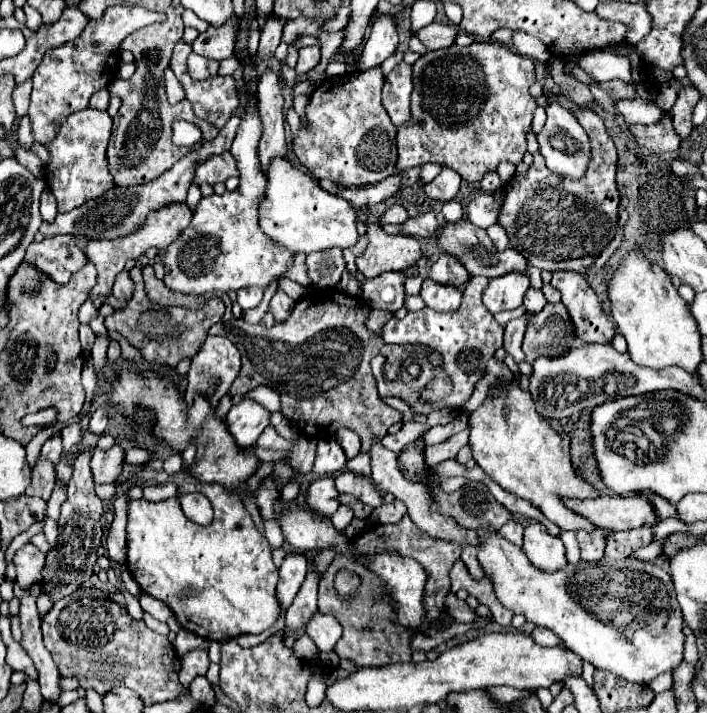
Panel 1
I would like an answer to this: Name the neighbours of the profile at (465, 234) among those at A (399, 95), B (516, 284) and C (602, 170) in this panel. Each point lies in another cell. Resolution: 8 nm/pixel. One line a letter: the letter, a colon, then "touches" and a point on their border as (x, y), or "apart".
A: apart
B: touches (507, 273)
C: touches (520, 253)

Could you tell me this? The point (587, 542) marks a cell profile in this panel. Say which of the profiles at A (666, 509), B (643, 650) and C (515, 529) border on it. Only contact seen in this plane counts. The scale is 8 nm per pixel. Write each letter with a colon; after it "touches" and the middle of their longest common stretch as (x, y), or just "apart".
A: apart
B: touches (591, 561)
C: apart

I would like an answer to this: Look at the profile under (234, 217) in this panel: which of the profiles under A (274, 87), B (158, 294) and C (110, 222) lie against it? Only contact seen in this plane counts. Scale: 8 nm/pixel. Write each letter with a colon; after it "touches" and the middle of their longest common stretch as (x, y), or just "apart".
A: touches (259, 137)
B: touches (181, 292)
C: touches (235, 133)

